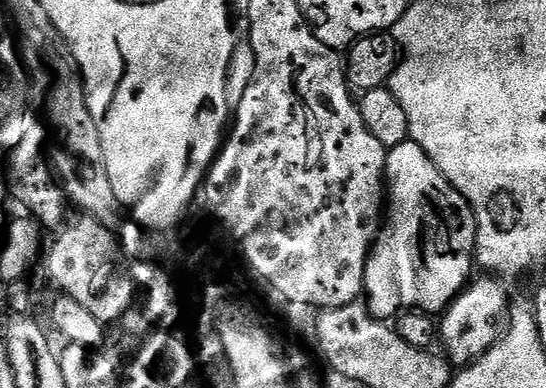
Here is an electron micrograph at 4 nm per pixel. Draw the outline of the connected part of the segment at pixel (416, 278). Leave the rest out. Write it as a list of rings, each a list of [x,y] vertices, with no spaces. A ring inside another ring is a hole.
[[[409,139],[386,154],[384,193],[388,198],[384,224],[371,248],[364,271],[364,297],[370,312],[379,319],[390,319],[403,307],[421,307],[430,311],[433,305],[449,305],[471,278],[470,264],[474,265],[476,261],[478,224],[472,207],[464,195],[450,185],[450,180],[438,170],[434,160]]]

